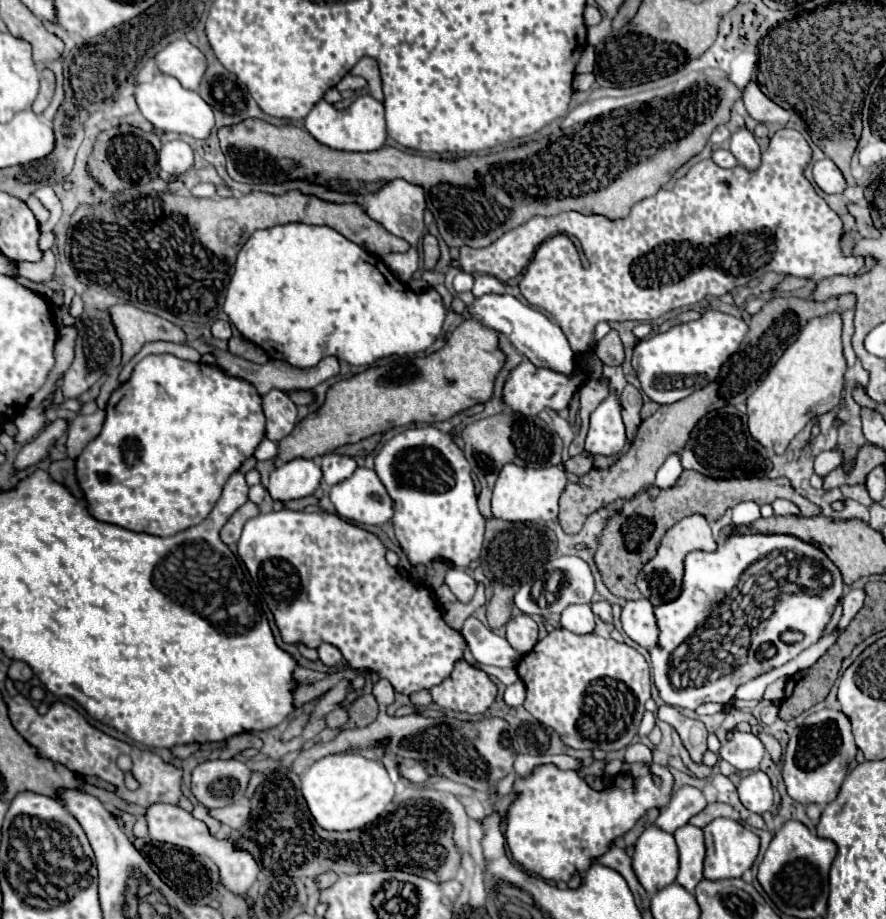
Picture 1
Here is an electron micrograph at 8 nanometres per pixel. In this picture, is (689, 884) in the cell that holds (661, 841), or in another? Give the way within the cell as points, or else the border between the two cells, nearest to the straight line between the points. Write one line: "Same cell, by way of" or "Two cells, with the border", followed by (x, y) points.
Two cells, with the border (673, 833), (679, 854), (679, 870), (678, 875), (676, 876), (676, 881)

